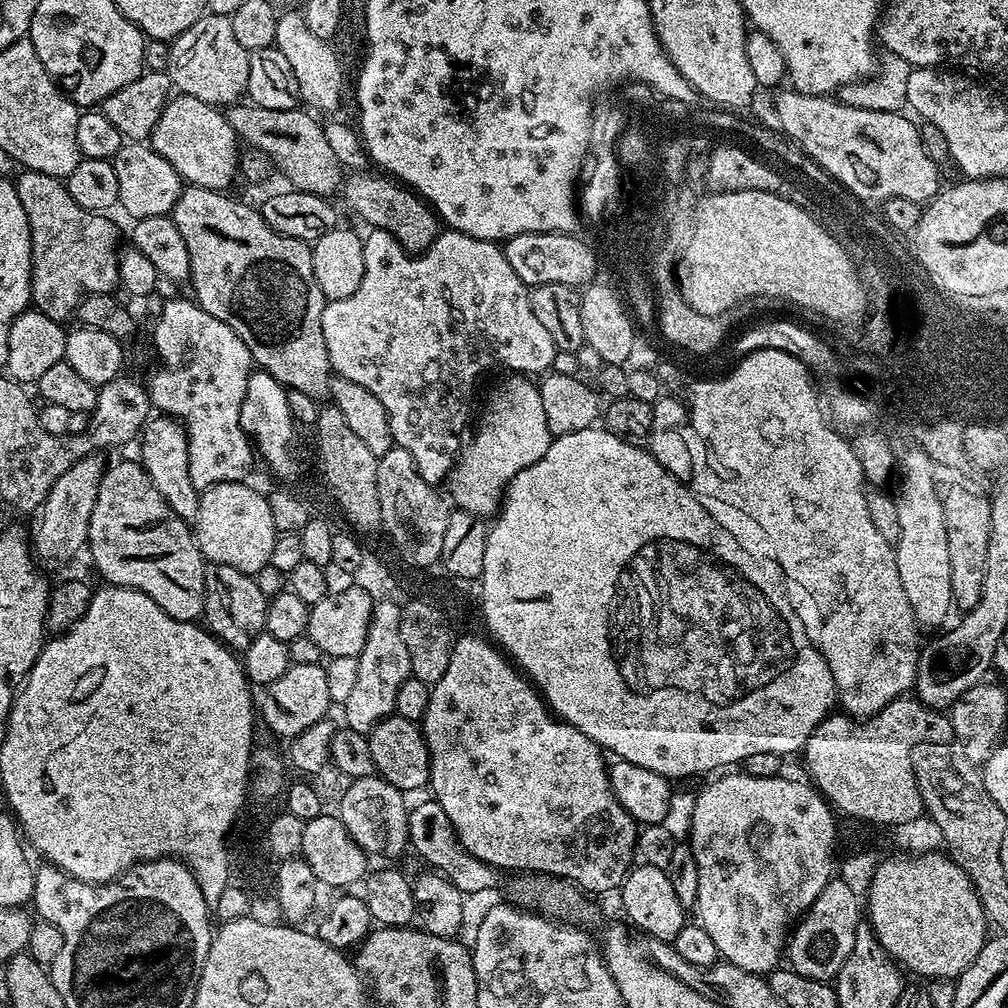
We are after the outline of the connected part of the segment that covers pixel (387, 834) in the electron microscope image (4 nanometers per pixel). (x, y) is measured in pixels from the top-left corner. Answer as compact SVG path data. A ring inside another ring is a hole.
M379 774L358 778L347 785L349 788L340 796L340 821L346 826L350 838L358 842L362 851L371 853L372 832L384 832L384 852L388 856L400 856L409 847L408 814L409 805L404 805L405 793L399 792Z

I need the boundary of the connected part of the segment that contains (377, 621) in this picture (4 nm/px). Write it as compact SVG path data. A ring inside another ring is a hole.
M377 599L372 606L372 617L369 620L369 632L366 634L365 645L362 646L358 662L358 678L350 689L350 698L342 706L343 723L350 730L369 733L378 722L393 715L398 702L398 690L402 682L406 682L412 674L410 654L406 654L406 642L402 642L400 629L399 603L395 599Z

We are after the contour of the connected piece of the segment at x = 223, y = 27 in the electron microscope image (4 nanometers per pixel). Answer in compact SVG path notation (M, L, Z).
M211 14L201 16L194 26L190 26L190 30L171 41L170 47L172 53L167 74L179 95L198 98L198 102L207 104L231 106L247 93L250 53L242 46L242 42L238 42L229 17Z

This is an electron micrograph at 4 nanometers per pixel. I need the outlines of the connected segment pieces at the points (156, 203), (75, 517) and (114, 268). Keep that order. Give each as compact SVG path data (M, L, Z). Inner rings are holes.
M126 142L118 150L118 154L111 159L114 174L118 178L118 194L120 195L119 207L124 208L133 221L155 216L167 216L173 206L178 202L182 191L180 175L147 143Z
M99 453L84 456L54 482L41 507L43 514L36 534L32 536L32 548L39 561L54 564L66 562L87 545L90 517L97 501L101 478L106 471L102 458Z
M41 172L19 173L14 183L18 190L18 202L26 210L32 239L32 299L35 311L49 316L51 320L67 321L68 315L75 313L80 303L88 296L107 296L120 282L120 252L116 248L116 224L107 220L107 215L82 210L74 198L70 198L67 183L63 179Z

